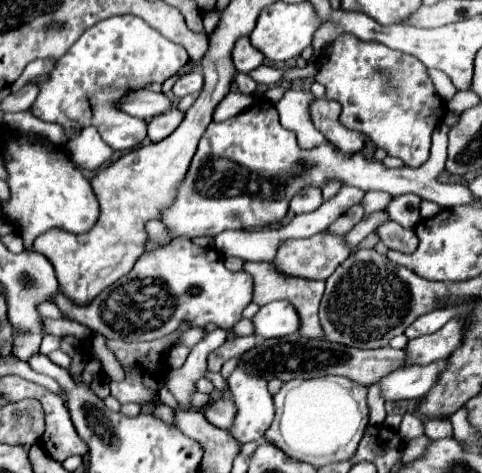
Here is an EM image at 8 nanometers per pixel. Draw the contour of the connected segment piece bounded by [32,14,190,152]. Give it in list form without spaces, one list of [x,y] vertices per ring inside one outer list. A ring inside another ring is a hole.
[[[116,16],[102,20],[84,32],[80,40],[56,62],[48,82],[38,84],[40,96],[32,104],[32,114],[44,122],[60,124],[68,138],[74,128],[96,126],[102,139],[112,150],[130,150],[147,135],[147,123],[116,108],[116,100],[132,90],[140,90],[148,82],[164,82],[188,62],[182,46],[166,40],[136,16]]]

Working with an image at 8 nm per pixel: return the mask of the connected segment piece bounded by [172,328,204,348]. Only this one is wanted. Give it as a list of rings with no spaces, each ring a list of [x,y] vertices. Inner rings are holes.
[[[190,328],[190,330],[182,332],[180,338],[172,346],[188,346],[188,348],[192,348],[192,344],[196,344],[202,336],[204,336],[204,330],[202,328],[198,328],[198,330],[196,328]]]

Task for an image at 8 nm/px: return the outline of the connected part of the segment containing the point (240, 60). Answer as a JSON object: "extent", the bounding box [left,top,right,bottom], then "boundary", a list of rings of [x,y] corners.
{"extent":[232,38,264,72],"boundary":[[[240,38],[232,50],[232,58],[234,58],[234,68],[238,72],[252,72],[254,68],[262,66],[264,56],[260,56],[260,52],[256,52],[256,48],[252,48],[248,38]]]}

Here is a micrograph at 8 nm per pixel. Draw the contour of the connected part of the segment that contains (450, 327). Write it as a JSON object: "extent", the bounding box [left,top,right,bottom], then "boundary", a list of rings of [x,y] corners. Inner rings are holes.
{"extent":[404,320,462,366],"boundary":[[[450,320],[446,322],[438,332],[418,336],[414,340],[408,340],[404,352],[408,354],[404,362],[406,366],[428,366],[432,362],[448,358],[450,352],[454,352],[456,346],[460,346],[462,340],[462,322]]]}

